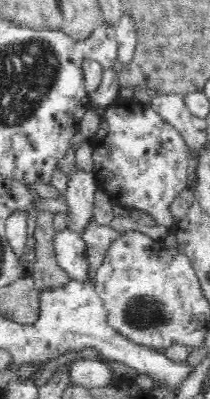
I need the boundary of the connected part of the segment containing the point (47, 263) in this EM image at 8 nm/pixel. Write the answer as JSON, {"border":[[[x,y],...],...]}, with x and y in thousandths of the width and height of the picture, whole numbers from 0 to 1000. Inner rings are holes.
{"border":[[[181,526],[171,534],[171,574],[162,574],[171,639],[148,694],[167,717],[200,732],[305,719],[329,689],[267,659],[252,591],[267,579],[252,566],[257,539],[229,529]]]}

